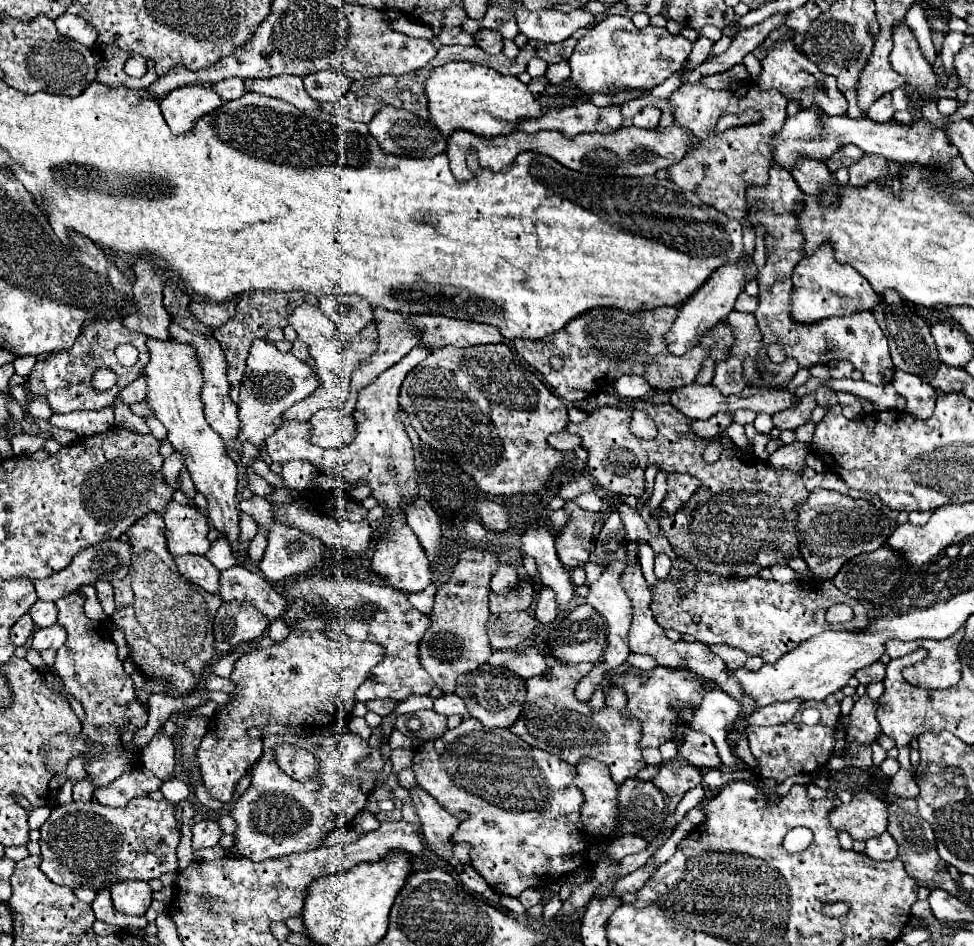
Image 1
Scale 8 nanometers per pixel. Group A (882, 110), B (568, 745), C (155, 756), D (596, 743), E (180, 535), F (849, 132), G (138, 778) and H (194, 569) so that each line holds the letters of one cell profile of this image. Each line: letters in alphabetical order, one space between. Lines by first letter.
A
B D
C
E
F
G
H

